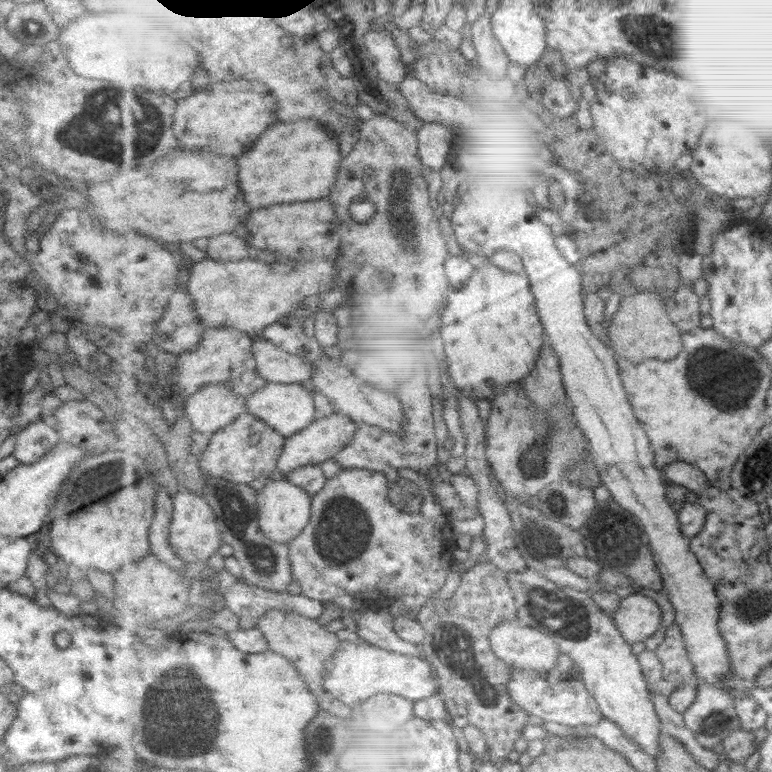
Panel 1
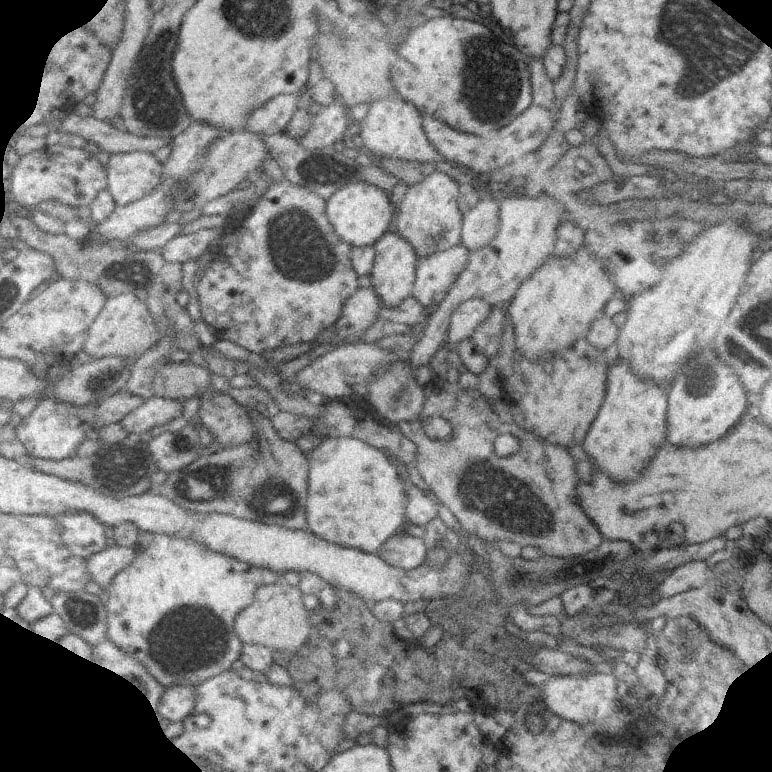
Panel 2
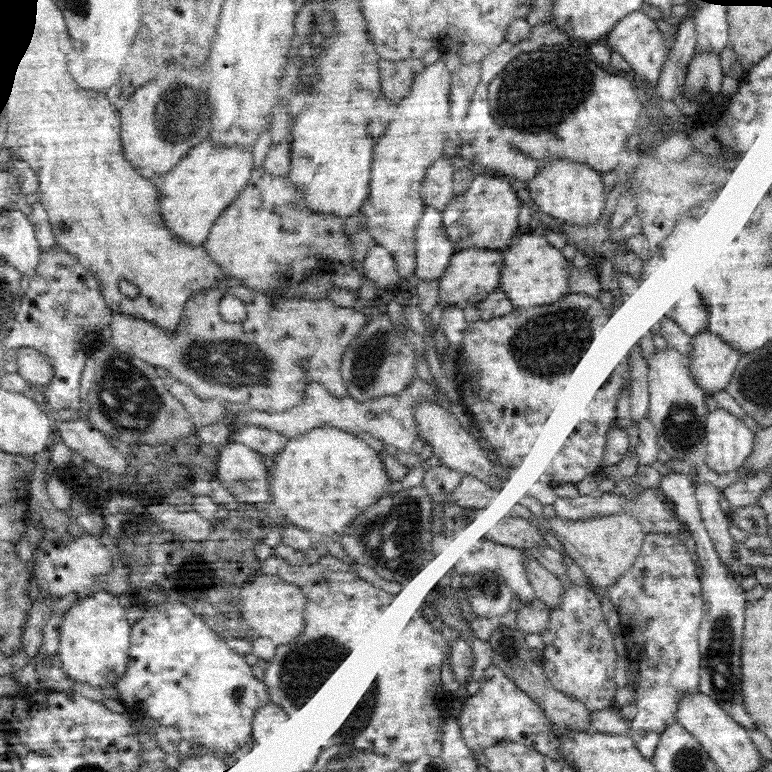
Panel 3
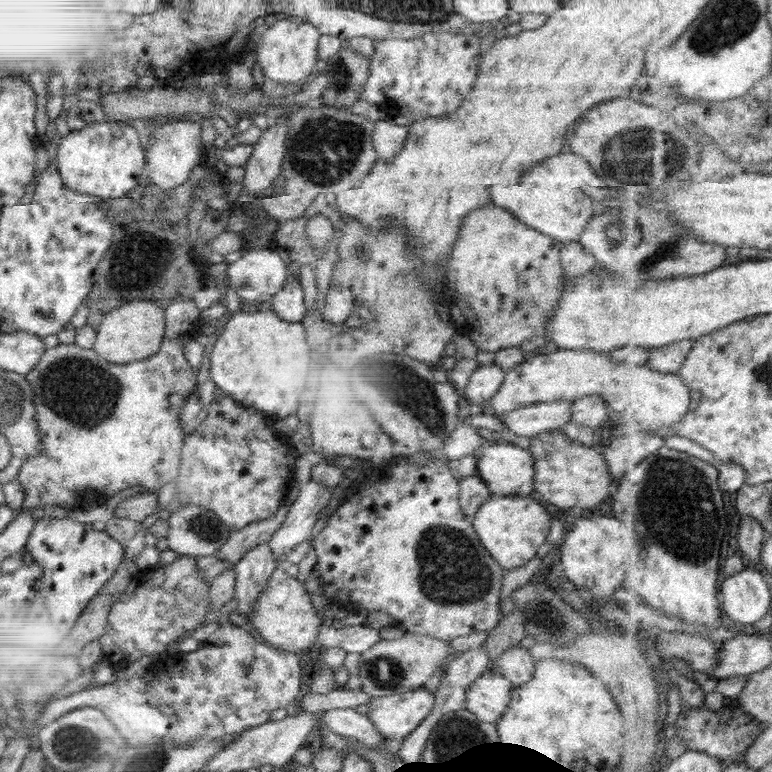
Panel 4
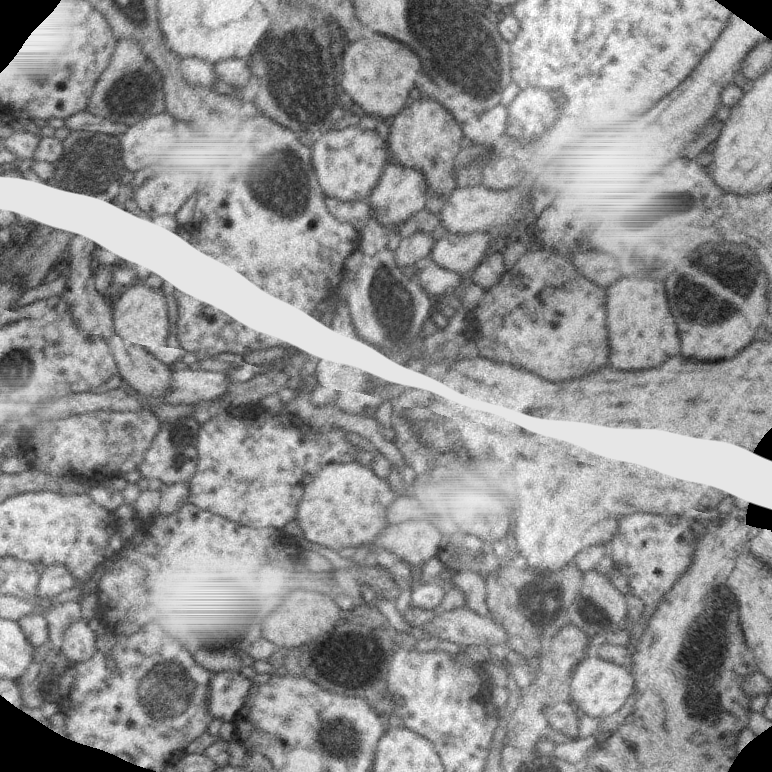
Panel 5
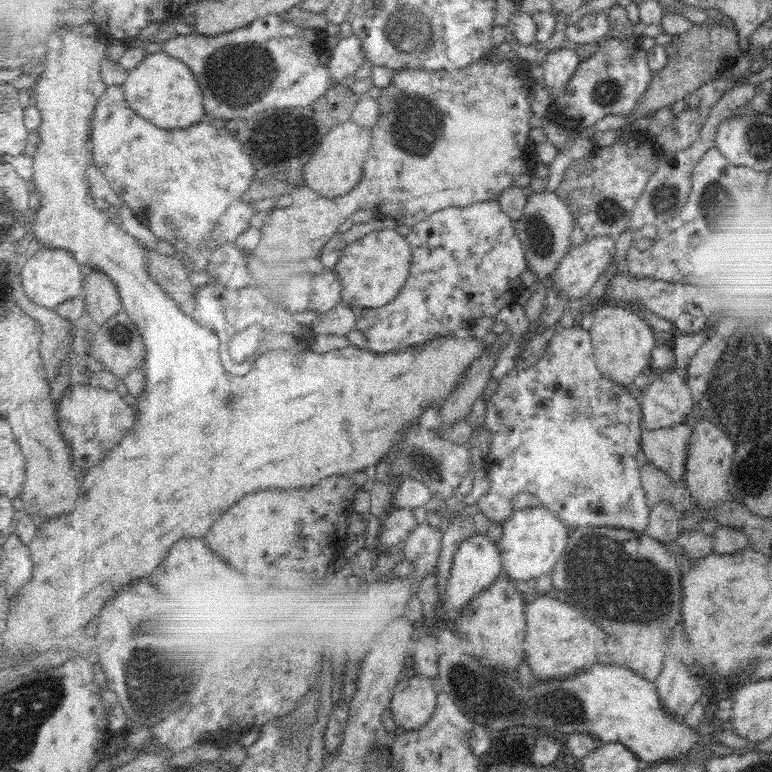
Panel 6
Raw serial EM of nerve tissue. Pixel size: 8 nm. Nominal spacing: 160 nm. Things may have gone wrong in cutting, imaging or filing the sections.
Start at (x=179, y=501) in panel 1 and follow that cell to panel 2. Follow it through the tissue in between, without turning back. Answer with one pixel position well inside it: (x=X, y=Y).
(x=391, y=128)

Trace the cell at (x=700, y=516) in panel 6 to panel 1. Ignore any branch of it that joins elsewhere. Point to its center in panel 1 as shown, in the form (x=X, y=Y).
(x=385, y=714)

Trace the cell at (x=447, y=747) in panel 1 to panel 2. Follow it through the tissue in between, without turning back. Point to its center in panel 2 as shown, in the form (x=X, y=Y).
(x=73, y=177)

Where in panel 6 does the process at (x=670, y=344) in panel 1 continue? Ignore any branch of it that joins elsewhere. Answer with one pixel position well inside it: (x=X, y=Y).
(x=335, y=167)

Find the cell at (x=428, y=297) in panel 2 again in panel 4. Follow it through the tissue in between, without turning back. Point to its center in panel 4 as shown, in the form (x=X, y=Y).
(x=529, y=421)

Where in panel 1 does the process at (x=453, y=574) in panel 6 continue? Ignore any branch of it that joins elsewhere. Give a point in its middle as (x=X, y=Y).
(x=327, y=436)

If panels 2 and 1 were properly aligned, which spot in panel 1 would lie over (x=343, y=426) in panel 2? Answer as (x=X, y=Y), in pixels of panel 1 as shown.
(x=444, y=395)

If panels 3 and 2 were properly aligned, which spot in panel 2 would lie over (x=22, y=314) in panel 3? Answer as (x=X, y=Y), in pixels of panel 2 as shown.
(x=659, y=611)

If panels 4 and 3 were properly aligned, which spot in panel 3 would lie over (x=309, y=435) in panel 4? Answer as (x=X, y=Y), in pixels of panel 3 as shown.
(x=418, y=452)

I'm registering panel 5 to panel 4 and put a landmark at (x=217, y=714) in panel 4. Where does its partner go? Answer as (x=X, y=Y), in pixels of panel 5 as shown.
(x=31, y=345)

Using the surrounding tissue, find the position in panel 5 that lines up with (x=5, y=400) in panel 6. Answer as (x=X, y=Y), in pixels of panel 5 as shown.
(x=711, y=611)

